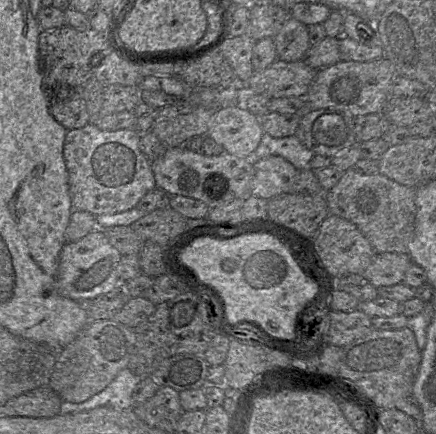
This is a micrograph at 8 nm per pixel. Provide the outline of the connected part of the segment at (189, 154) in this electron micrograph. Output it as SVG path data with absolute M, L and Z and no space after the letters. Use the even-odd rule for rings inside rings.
M168 147L165 154L151 161L156 188L169 196L184 196L203 202L208 208L225 205L236 199L245 199L251 195L251 180L254 175L254 161L222 153L217 156L205 156L186 147ZM211 175L222 175L227 183L227 192L217 200L207 197L205 181Z

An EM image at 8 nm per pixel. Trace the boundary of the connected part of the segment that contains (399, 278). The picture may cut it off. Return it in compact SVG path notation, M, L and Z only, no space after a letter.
M378 253L362 275L376 288L392 286L404 283L405 273L412 263L408 253Z

